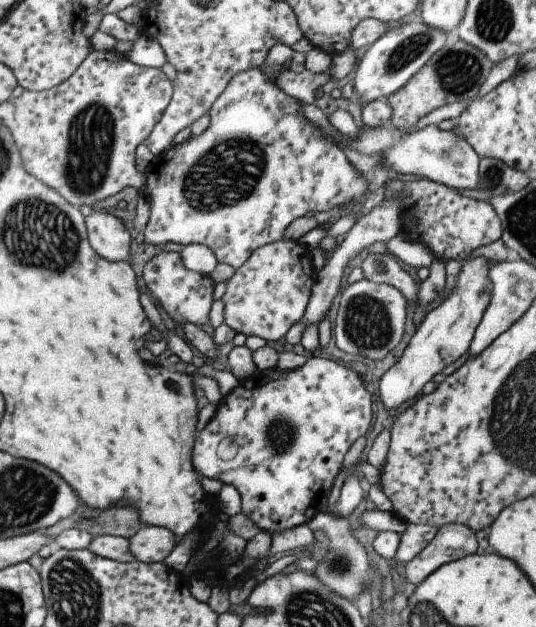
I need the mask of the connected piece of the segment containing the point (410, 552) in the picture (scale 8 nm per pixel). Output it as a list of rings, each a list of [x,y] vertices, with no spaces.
[[[406,524],[407,528],[400,534],[399,546],[395,552],[394,561],[407,563],[414,558],[433,540],[439,527],[428,524]]]

